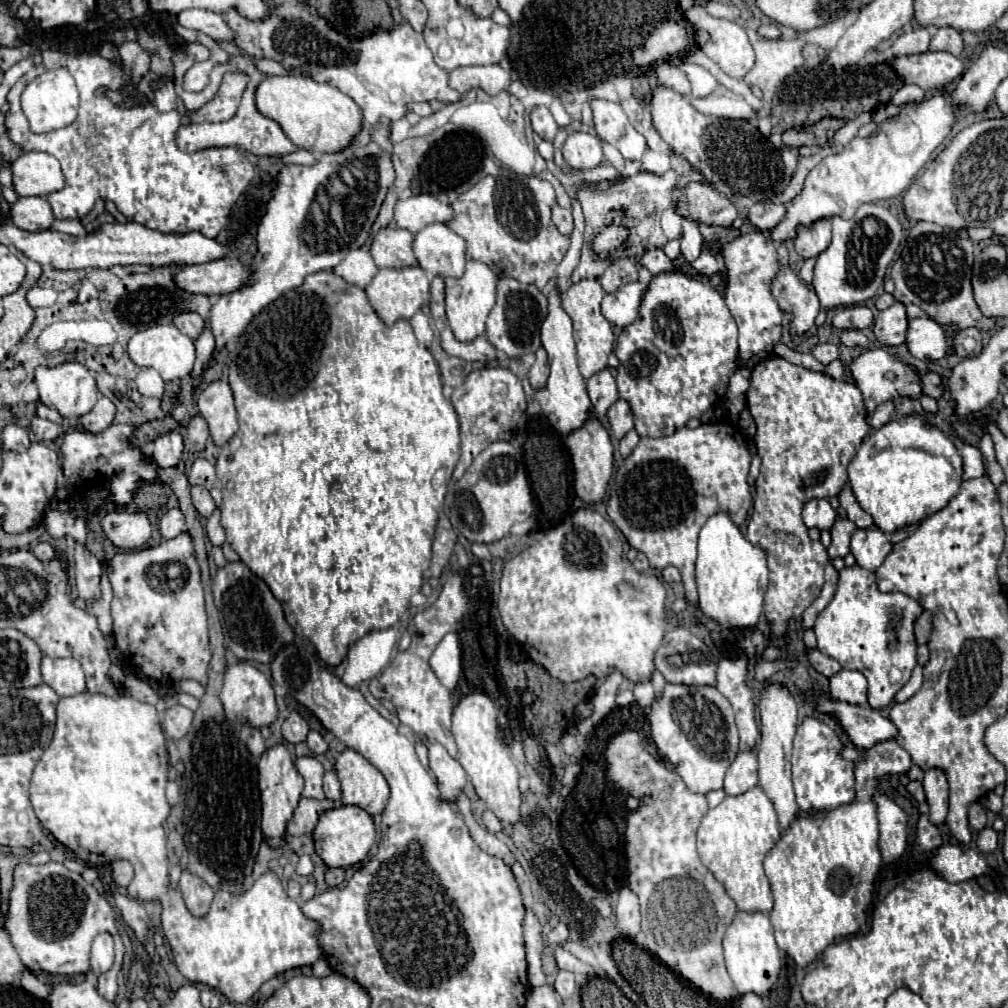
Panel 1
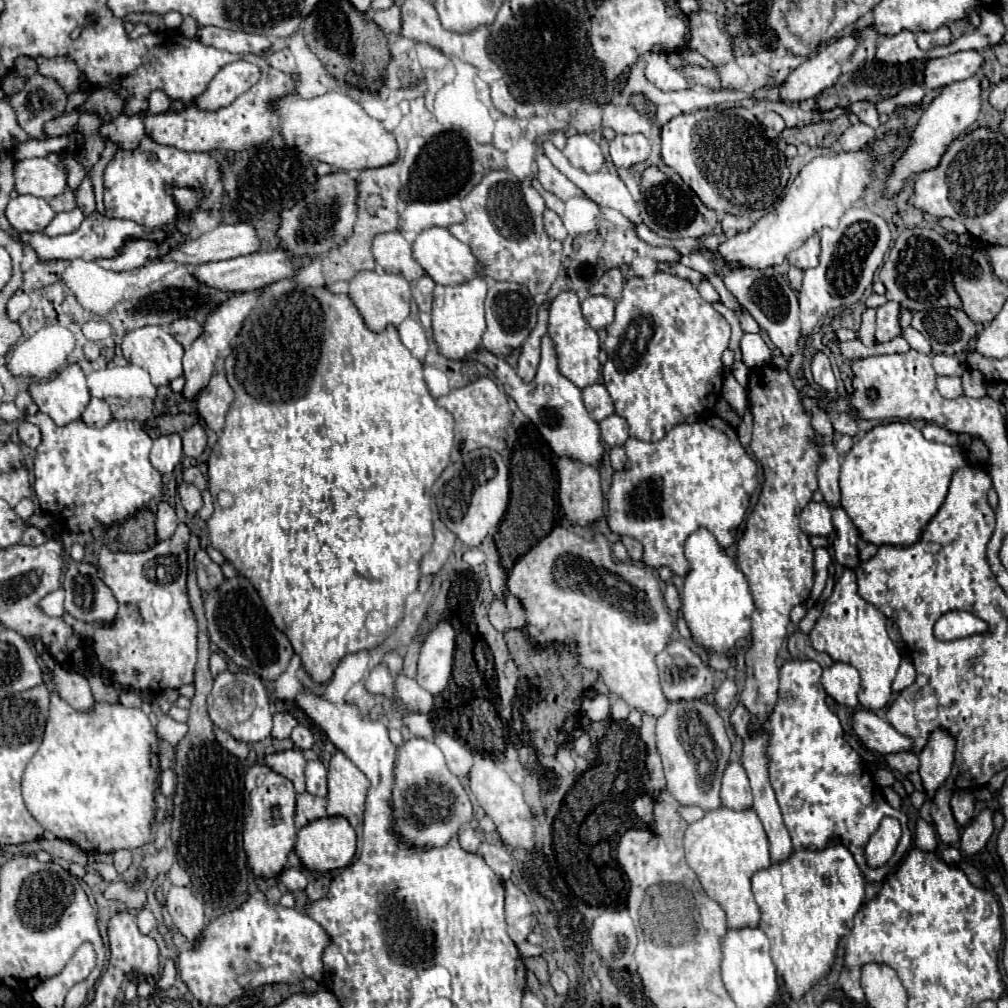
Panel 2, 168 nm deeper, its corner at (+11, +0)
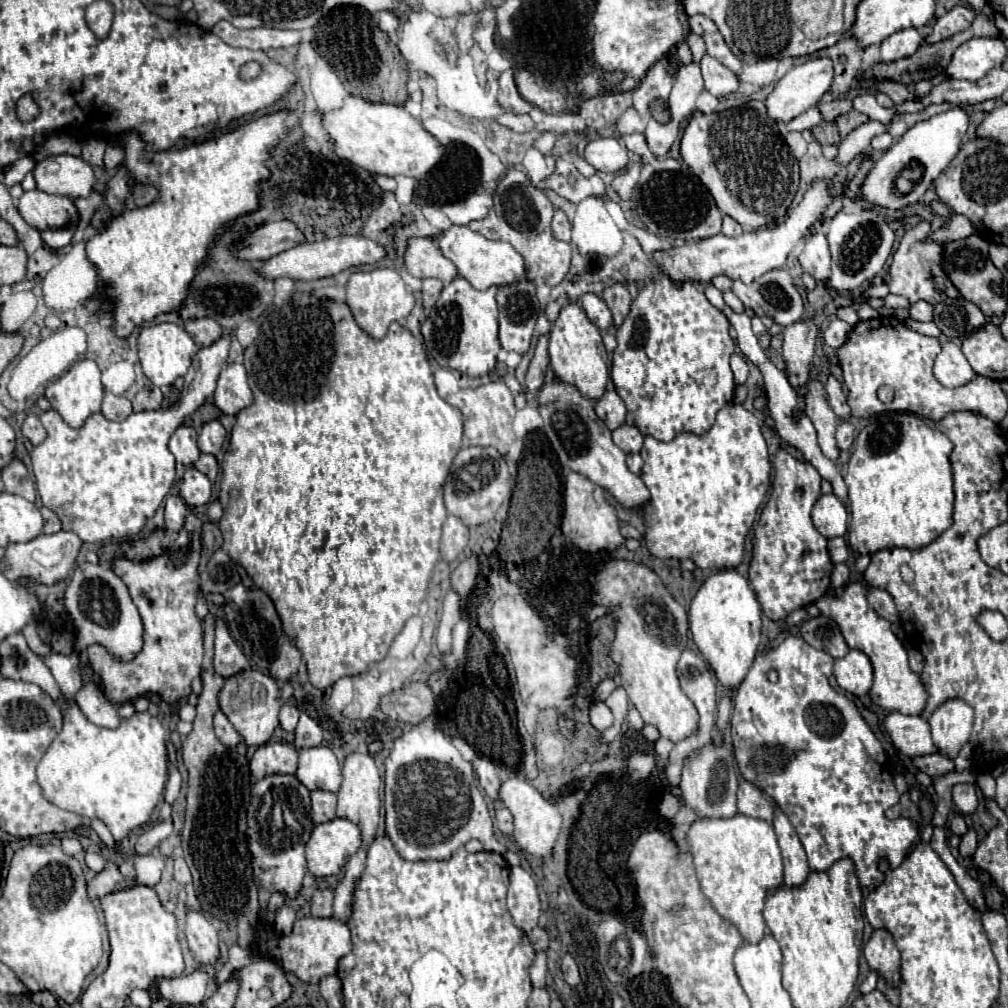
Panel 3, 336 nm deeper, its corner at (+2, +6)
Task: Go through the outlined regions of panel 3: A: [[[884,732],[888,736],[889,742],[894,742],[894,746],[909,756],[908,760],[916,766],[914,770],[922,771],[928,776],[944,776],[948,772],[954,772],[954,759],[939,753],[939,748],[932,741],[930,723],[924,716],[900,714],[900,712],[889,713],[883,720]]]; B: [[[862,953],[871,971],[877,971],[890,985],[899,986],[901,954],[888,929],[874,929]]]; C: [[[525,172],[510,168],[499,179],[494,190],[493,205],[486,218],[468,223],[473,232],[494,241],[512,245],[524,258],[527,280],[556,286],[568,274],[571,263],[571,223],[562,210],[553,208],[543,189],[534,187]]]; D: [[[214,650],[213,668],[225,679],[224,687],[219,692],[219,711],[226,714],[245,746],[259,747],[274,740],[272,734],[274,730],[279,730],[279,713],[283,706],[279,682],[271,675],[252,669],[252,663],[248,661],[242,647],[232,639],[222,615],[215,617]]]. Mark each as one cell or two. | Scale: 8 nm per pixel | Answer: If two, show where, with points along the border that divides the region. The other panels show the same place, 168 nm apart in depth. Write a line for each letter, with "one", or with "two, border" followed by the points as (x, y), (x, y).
A: two, border (938, 753), (918, 755), (911, 761)
B: one
C: two, border (555, 209), (550, 222), (550, 230), (554, 237), (565, 242)
D: two, border (252, 669), (243, 670), (225, 679)

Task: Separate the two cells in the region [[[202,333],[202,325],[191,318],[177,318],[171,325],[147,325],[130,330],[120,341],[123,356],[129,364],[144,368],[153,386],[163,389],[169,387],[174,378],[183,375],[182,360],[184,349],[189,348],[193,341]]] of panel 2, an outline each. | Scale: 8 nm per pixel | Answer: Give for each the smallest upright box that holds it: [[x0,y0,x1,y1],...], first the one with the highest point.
[[167,318,202,349],[119,325,184,389]]

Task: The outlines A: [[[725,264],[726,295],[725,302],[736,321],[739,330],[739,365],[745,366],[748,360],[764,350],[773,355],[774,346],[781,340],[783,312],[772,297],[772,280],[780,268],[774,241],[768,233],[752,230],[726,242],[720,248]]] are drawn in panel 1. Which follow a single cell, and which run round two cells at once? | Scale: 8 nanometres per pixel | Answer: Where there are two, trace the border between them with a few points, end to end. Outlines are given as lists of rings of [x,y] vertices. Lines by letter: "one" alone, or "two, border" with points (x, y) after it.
A: one

